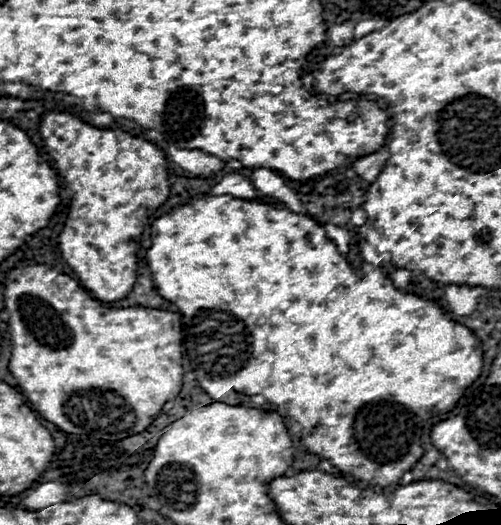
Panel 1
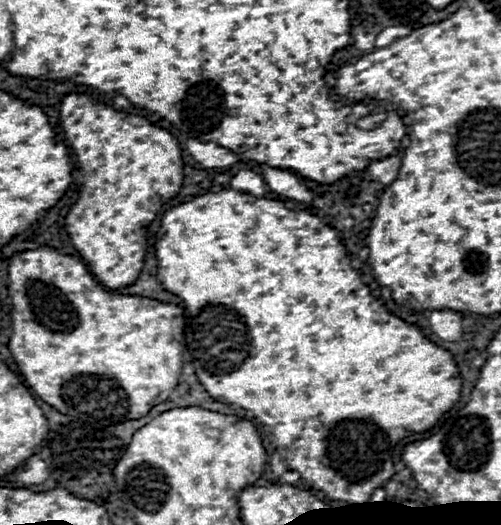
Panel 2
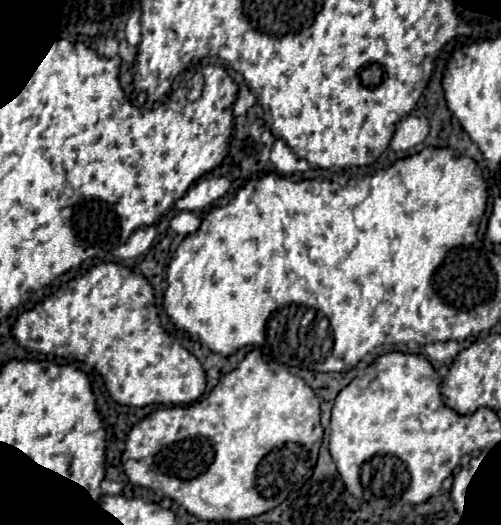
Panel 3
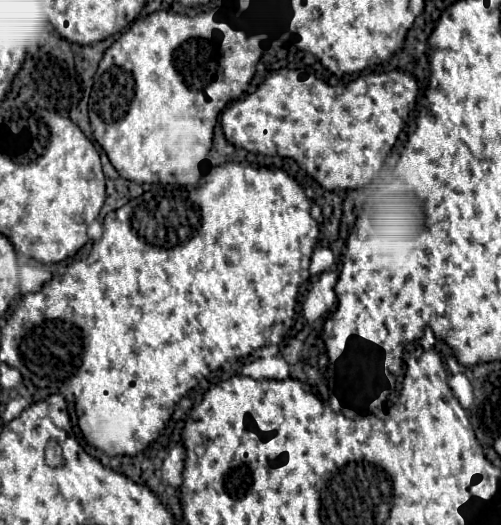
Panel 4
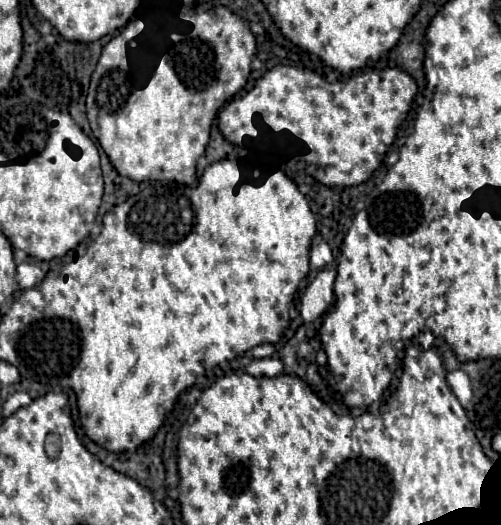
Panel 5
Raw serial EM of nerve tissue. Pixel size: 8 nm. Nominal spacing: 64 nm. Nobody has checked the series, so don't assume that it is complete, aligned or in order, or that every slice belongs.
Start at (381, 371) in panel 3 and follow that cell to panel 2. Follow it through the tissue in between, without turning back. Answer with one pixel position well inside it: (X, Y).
(181, 478)

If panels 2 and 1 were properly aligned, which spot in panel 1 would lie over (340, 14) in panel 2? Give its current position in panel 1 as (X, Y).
(311, 14)

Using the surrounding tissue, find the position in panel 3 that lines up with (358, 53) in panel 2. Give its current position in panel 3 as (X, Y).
(132, 59)

